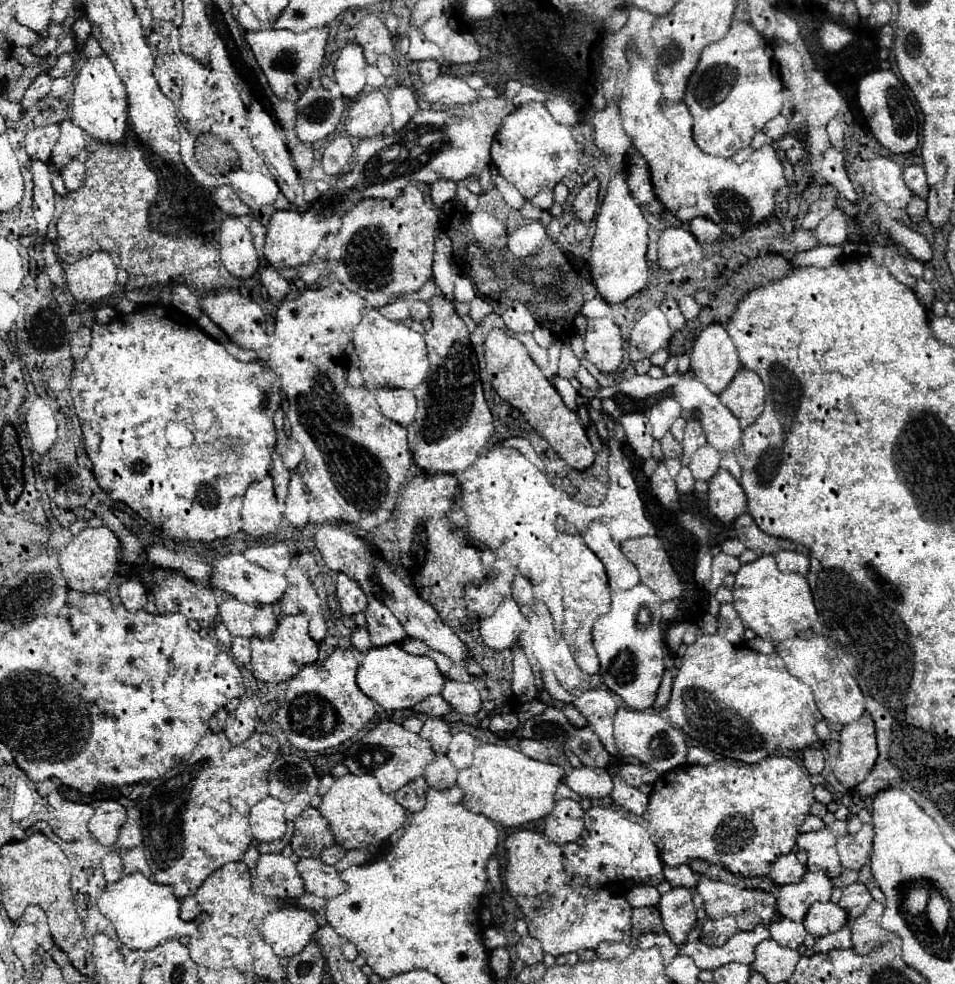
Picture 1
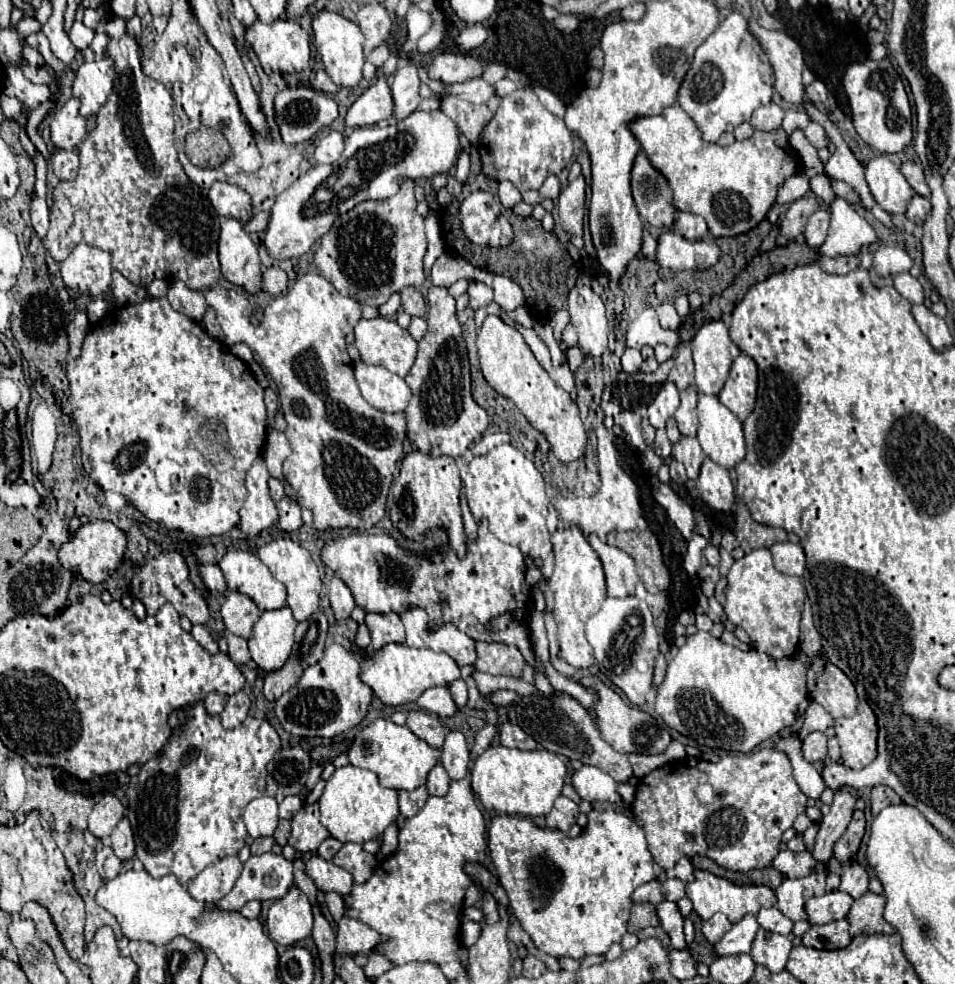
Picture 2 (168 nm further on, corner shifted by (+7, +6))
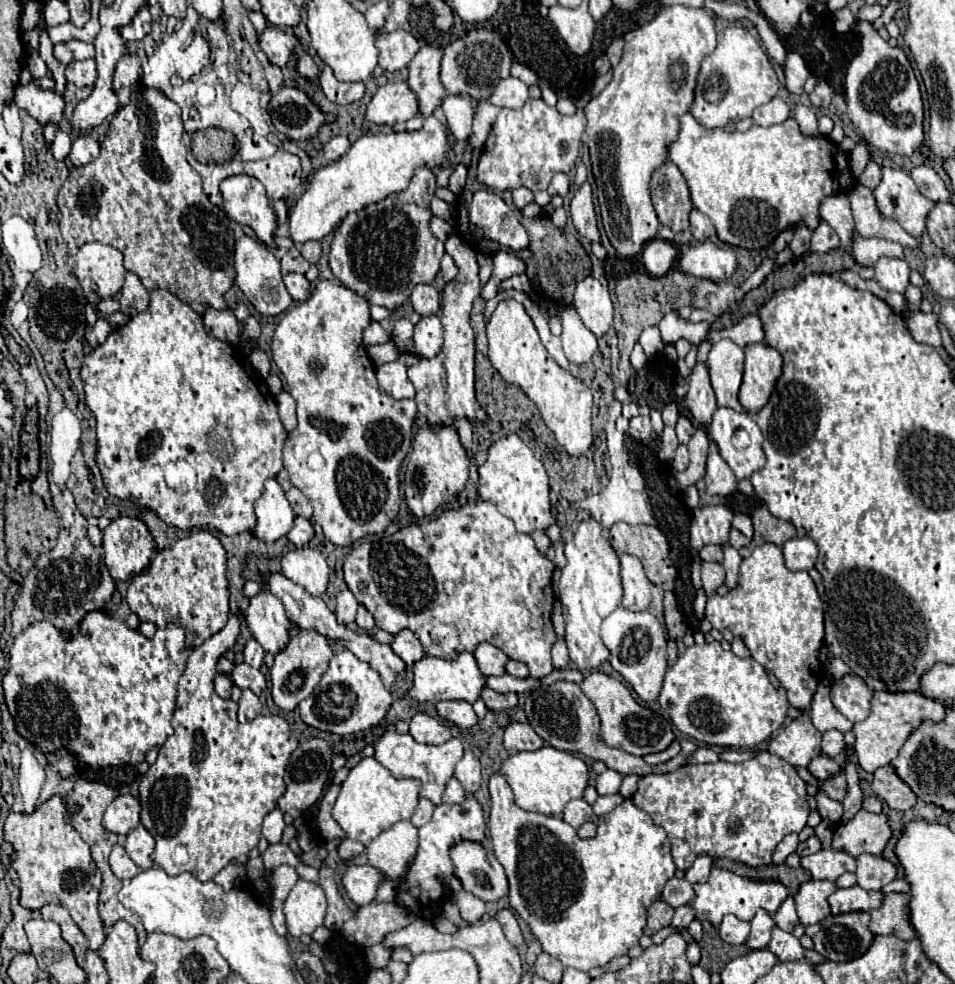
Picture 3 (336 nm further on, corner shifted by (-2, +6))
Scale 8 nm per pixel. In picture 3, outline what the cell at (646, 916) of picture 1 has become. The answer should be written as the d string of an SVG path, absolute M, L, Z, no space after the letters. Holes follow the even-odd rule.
M656 901L648 909L648 925L646 925L646 935L654 935L662 927L668 927L672 923L674 909L666 901Z

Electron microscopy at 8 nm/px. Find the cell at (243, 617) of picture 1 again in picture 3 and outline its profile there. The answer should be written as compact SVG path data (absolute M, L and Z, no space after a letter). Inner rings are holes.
M262 591L260 595L252 597L244 611L244 617L256 641L264 651L270 651L272 655L280 653L286 647L286 643L290 641L288 633L296 625L286 615L282 601L270 591Z

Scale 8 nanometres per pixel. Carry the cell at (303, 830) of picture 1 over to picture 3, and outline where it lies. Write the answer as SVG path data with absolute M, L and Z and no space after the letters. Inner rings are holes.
M332 783L332 785L328 787L328 791L324 793L324 797L322 797L322 801L320 801L320 809L318 809L318 827L320 827L322 837L328 839L328 841L346 837L344 829L342 829L342 827L334 821L334 817L332 817L332 807L334 807L334 803L336 803L338 793L340 793L340 785Z

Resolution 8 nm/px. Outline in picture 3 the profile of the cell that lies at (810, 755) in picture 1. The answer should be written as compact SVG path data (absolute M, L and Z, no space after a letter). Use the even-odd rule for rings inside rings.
M832 729L832 731L826 731L822 735L822 753L824 755L836 757L838 753L844 751L844 747L846 747L846 743L844 743L844 735L840 731Z

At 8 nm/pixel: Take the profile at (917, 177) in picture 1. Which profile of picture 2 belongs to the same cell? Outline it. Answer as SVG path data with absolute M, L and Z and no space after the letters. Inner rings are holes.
M907 161L901 165L901 173L905 175L905 179L909 181L909 185L919 193L919 195L925 195L929 197L929 187L923 179L923 167L919 163L913 163L913 161Z

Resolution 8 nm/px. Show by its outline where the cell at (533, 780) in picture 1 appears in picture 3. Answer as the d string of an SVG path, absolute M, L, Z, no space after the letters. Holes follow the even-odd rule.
M544 745L538 751L524 751L510 755L502 763L500 771L508 779L508 785L514 791L518 807L544 815L560 815L568 801L580 799L584 795L584 789L588 787L590 781L590 769L580 757L568 751L554 749L552 745Z

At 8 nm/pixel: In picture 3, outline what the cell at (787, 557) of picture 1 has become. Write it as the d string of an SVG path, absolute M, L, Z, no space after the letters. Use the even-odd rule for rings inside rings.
M810 537L790 539L782 545L782 551L784 551L786 567L790 571L802 571L802 569L810 571L818 557L818 547Z

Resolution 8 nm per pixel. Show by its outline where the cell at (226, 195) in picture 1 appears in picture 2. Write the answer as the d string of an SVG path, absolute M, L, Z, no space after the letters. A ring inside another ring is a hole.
M215 181L211 185L209 199L211 199L215 211L223 217L233 217L233 219L239 219L241 223L247 223L251 217L251 199L237 185L231 185L225 181Z

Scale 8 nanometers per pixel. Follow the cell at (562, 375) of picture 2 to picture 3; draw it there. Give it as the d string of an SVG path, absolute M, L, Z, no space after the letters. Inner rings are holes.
M572 305L562 309L562 343L566 357L576 365L586 363L598 349L594 333L582 323Z

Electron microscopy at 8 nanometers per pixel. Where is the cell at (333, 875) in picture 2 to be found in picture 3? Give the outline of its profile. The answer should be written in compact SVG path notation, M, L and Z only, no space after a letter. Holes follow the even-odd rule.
M350 865L342 877L348 897L356 905L366 905L374 901L376 891L382 883L382 873L378 873L370 865Z

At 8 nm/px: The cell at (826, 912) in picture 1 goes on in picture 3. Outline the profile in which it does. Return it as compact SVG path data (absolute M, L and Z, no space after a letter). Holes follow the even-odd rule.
M858 885L848 889L836 889L836 893L828 899L832 915L850 913L850 911L872 911L878 909L884 901L882 891L866 891Z

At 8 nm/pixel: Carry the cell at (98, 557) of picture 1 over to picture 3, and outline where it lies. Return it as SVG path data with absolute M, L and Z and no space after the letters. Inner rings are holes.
M120 517L104 529L104 559L110 575L128 581L150 567L156 543L144 521Z

